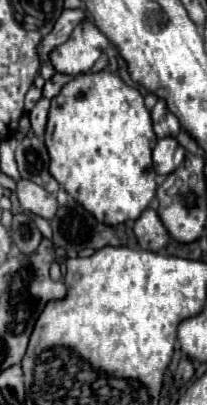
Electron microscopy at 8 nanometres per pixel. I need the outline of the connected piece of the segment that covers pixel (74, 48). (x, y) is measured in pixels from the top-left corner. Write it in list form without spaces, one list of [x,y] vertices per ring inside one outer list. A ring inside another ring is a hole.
[[[85,20],[81,30],[77,26],[65,44],[49,52],[49,62],[57,72],[77,76],[89,72],[107,46],[109,42],[105,42],[105,36],[97,30],[97,26]]]

